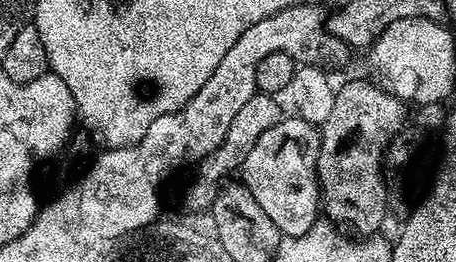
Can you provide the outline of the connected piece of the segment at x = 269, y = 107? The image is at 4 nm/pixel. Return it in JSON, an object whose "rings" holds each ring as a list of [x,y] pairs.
{"rings":[[[256,93],[249,101],[245,101],[237,117],[233,117],[233,121],[230,122],[229,133],[225,133],[225,141],[221,141],[221,145],[213,153],[199,160],[197,164],[199,172],[196,173],[195,180],[192,181],[191,188],[187,191],[189,210],[206,212],[221,190],[219,181],[230,171],[238,172],[243,166],[245,157],[249,155],[249,149],[257,143],[257,137],[261,137],[265,129],[273,129],[273,125],[277,125],[284,119],[285,111],[279,108],[279,101],[278,98],[262,93]]]}

